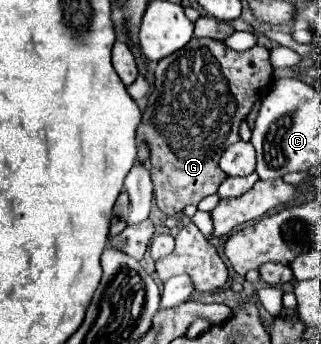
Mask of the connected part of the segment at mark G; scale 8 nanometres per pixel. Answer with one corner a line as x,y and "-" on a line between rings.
191,39
183,49
161,59
155,67
155,87
147,97
141,125
137,129
137,139
147,141
151,147
151,181
155,189
157,207
175,217
187,205
197,205
207,195
217,193
219,185
227,175
219,169
219,159
223,151
237,143
239,125
251,113
255,101
259,101
273,81
273,67
269,63
269,49
255,45
249,51
237,53
223,47
221,41
213,39

